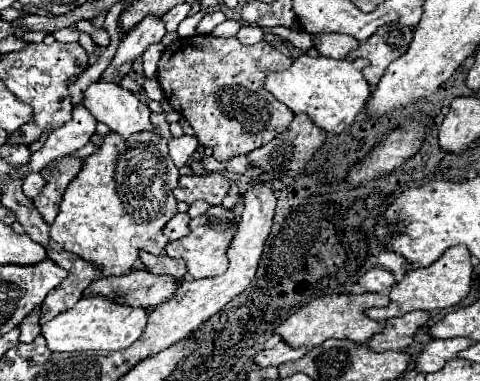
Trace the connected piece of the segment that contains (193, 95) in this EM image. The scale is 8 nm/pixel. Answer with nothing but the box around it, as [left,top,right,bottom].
[156,34,294,162]

